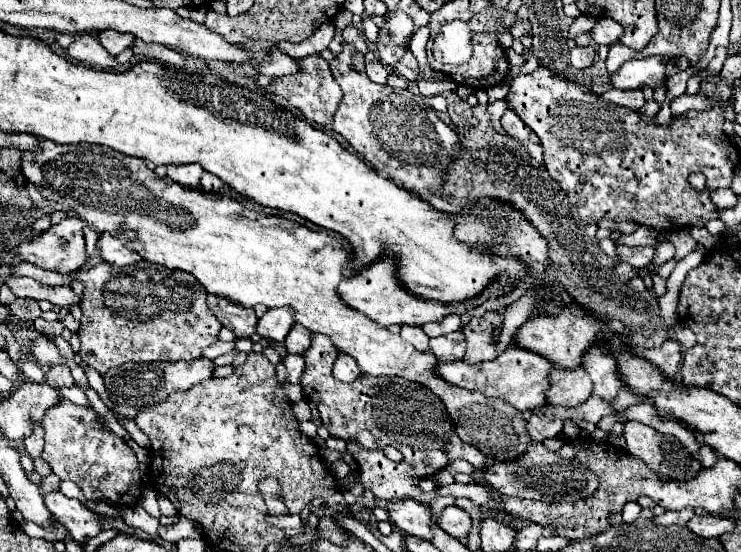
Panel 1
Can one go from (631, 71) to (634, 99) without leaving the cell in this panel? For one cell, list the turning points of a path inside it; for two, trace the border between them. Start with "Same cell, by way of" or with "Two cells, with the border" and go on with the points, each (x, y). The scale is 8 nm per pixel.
Two cells, with the border (612, 87), (618, 90), (633, 90), (636, 88), (641, 89)

